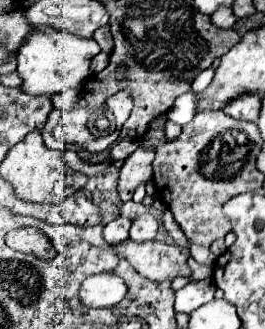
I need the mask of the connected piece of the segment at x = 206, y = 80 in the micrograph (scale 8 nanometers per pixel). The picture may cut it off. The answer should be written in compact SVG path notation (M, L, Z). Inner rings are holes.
M211 66L211 68L203 70L203 72L193 80L193 92L203 92L203 90L211 84L213 74L215 74L215 66Z

